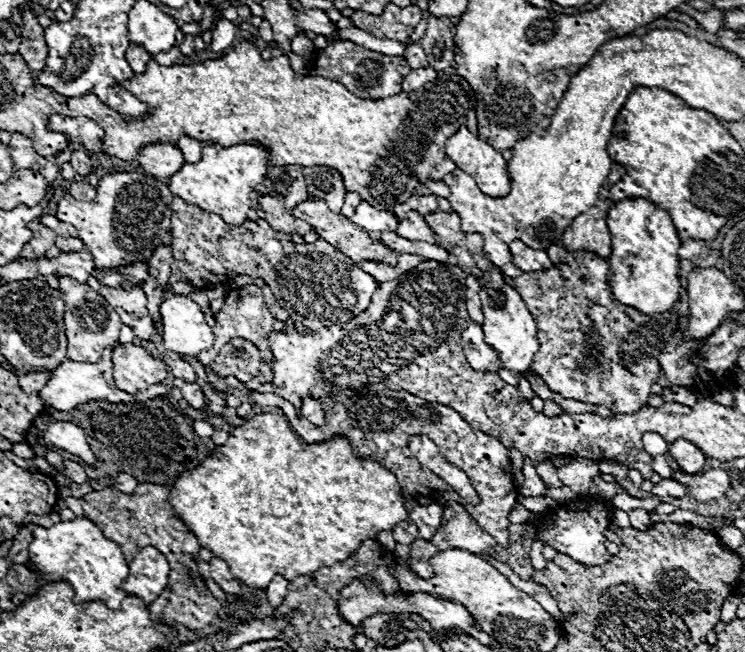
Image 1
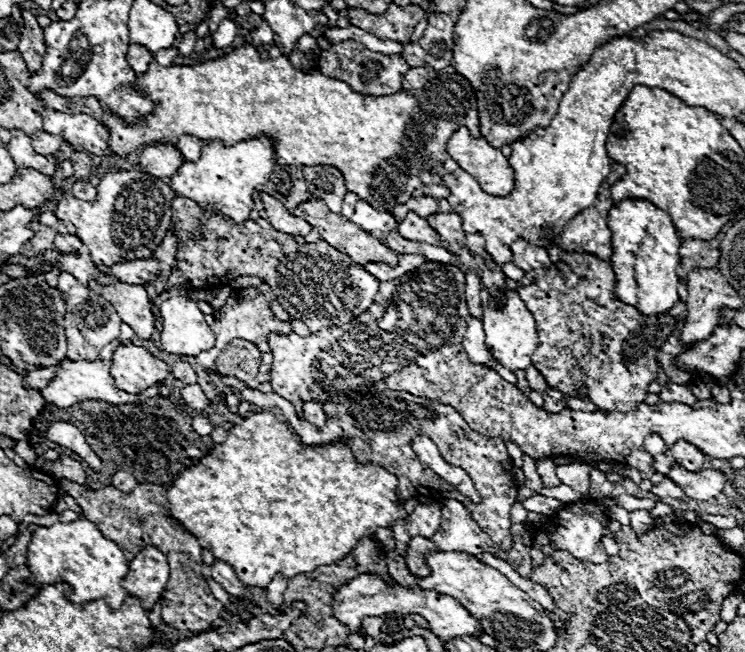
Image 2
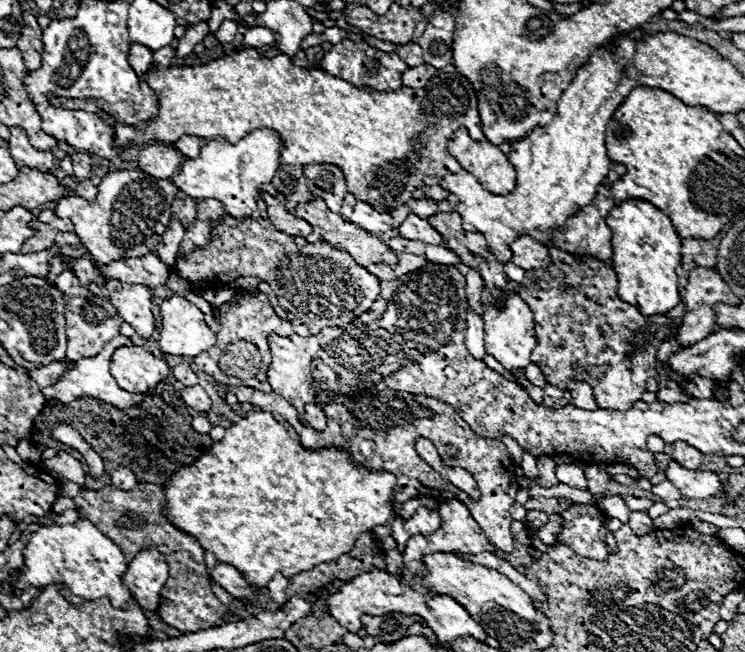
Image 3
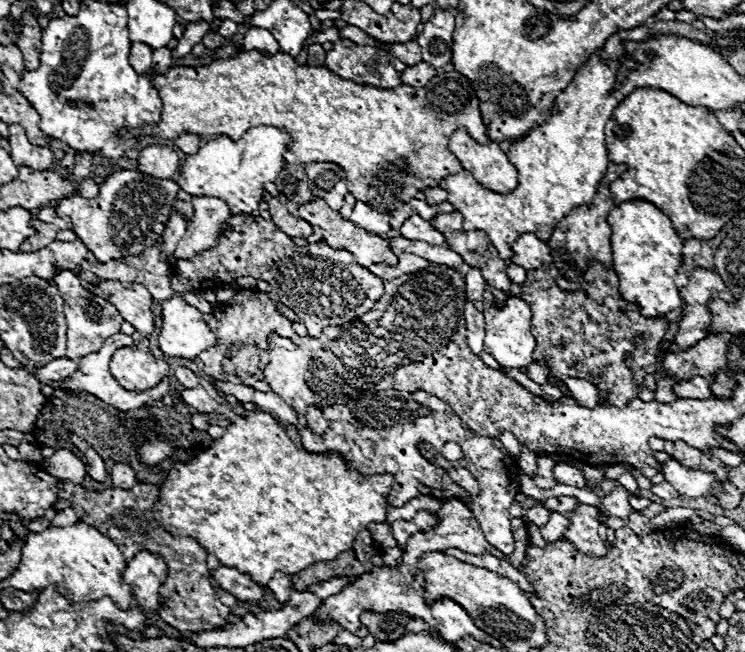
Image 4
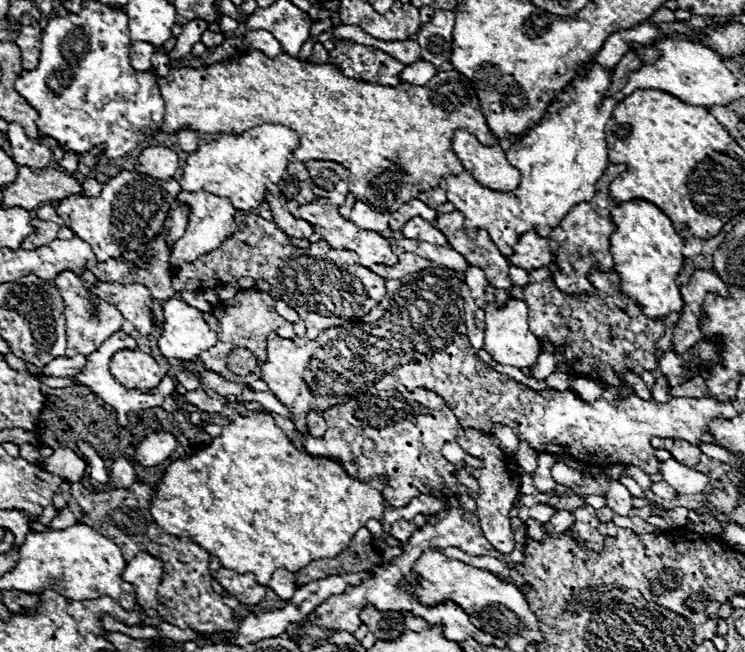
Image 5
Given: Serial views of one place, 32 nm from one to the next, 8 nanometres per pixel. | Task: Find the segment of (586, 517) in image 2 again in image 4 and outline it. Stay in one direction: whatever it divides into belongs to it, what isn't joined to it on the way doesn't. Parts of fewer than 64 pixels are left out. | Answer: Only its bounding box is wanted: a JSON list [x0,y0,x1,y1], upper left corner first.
[564,504,606,556]

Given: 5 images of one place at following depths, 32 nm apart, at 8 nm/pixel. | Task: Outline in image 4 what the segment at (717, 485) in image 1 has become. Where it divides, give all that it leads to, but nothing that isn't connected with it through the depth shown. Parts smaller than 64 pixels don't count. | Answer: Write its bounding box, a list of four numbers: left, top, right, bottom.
[660,460,714,496]

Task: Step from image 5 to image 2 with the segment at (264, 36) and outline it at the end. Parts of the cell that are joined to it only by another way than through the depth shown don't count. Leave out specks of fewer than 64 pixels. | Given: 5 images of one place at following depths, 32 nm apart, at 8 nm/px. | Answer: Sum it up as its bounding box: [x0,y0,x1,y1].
[244,24,274,46]

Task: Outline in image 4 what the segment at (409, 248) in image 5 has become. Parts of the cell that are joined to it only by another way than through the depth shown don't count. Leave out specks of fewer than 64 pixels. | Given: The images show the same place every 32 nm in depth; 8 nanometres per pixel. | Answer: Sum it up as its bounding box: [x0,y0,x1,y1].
[390,236,464,270]

